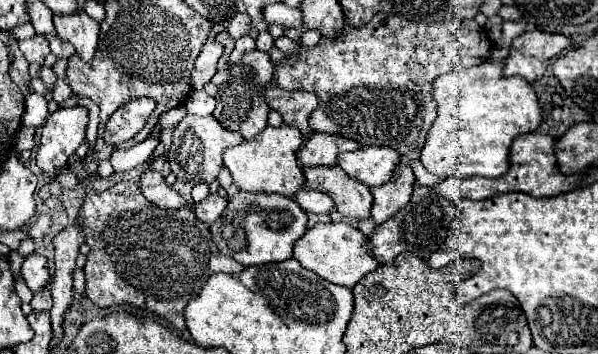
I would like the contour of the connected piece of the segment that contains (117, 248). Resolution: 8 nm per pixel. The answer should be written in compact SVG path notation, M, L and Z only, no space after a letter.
M118 182L116 186L104 190L102 194L90 192L80 208L80 220L86 220L86 244L90 246L88 262L84 266L86 276L86 296L98 308L110 308L120 304L132 304L138 308L146 308L166 322L170 322L180 332L186 332L184 326L184 308L186 304L200 292L204 282L216 272L238 274L244 270L234 258L224 256L210 238L210 230L206 224L198 222L192 210L158 210L152 206L140 192L136 184Z

